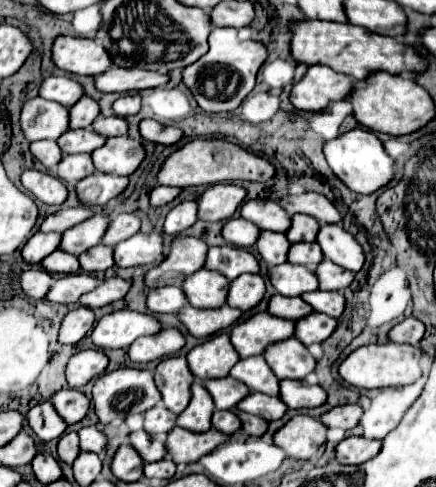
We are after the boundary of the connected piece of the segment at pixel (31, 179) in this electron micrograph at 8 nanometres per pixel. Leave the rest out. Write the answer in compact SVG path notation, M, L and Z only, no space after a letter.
M24 170L22 186L44 204L62 204L68 194L66 186L58 178L38 170Z

